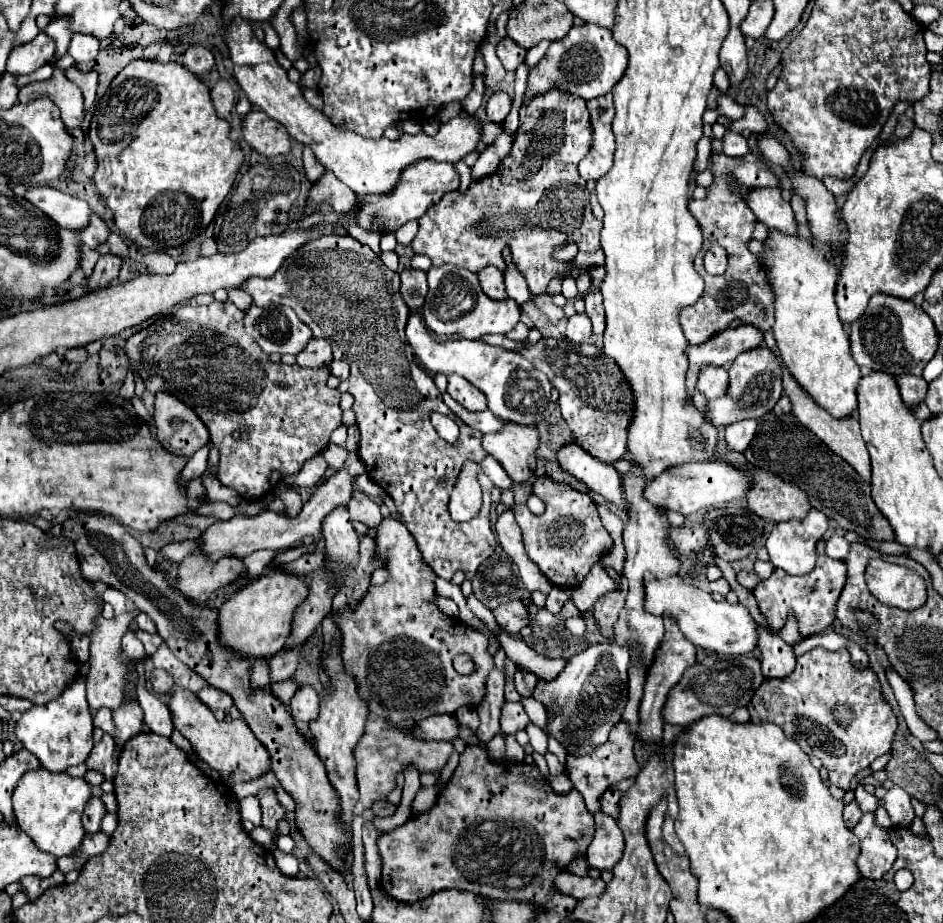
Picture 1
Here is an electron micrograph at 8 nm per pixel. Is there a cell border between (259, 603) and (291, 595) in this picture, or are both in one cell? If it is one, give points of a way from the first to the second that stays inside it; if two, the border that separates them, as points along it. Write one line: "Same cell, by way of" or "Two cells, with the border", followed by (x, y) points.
Same cell, by way of (277, 605)

